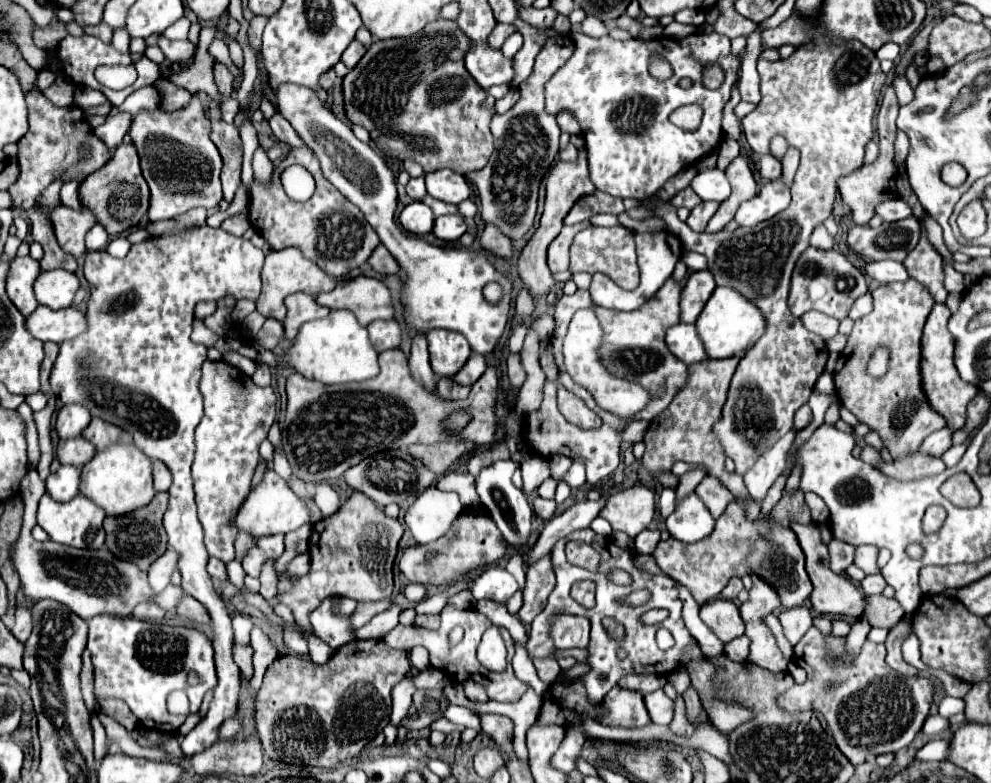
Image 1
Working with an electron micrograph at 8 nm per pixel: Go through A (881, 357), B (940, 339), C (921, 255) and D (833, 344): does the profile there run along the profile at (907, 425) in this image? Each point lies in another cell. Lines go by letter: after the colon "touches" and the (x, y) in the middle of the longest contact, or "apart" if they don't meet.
A: touches (870, 360)
B: touches (920, 370)
C: touches (924, 287)
D: touches (845, 345)

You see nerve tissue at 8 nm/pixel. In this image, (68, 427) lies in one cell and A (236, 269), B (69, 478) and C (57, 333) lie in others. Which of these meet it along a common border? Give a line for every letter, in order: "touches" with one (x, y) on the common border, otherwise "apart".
A: touches (80, 404)
B: apart
C: apart

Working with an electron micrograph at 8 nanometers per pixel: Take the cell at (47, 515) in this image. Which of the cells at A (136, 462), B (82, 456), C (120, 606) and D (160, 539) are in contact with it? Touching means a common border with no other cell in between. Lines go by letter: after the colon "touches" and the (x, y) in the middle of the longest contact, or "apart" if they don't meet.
A: touches (94, 502)
B: apart
C: touches (74, 547)
D: touches (104, 530)

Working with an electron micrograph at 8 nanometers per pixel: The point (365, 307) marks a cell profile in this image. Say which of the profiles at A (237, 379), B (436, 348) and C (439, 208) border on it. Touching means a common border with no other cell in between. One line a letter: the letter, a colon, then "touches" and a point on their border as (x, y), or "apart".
A: apart
B: apart
C: apart

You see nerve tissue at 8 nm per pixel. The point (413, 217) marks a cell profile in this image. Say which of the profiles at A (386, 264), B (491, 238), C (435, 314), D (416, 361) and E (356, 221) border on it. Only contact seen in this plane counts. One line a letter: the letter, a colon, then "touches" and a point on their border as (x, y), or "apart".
A: apart
B: apart
C: touches (408, 232)
D: apart
E: apart

